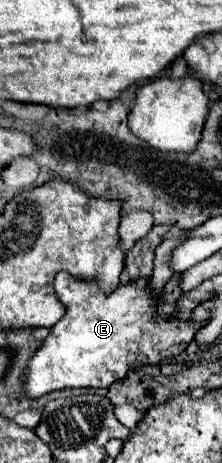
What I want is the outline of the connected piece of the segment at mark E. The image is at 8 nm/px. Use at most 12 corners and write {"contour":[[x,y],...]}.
{"contour":[[60,271],[66,313],[28,361],[24,397],[122,381],[182,353],[200,323],[154,323],[146,279],[104,295]]}

